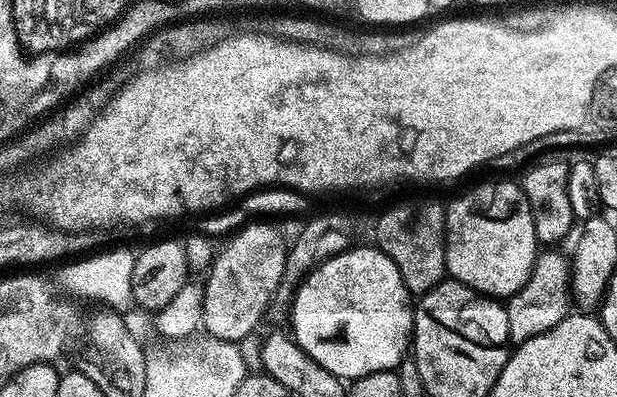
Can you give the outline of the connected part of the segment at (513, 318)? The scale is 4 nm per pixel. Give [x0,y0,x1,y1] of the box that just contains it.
[506,250,570,344]

